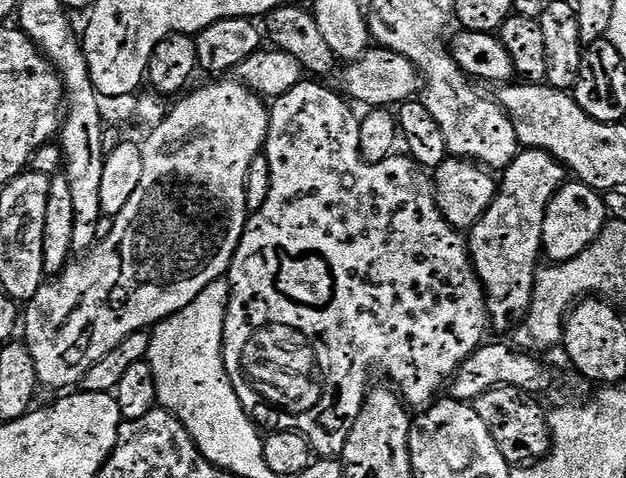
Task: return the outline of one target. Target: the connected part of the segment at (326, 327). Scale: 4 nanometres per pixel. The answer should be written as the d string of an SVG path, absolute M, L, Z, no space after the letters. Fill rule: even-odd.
M300 82L298 85L296 85L295 88L288 90L288 92L283 96L278 97L278 99L274 101L273 107L270 109L270 129L267 135L267 143L265 147L265 157L267 156L268 168L266 168L266 171L269 173L269 187L266 189L266 192L268 191L267 201L265 201L264 204L261 204L261 207L258 209L258 212L263 215L263 218L265 218L269 224L283 224L283 226L285 226L285 230L291 230L291 256L293 256L293 260L295 260L295 258L299 258L299 262L303 264L303 268L295 268L293 272L291 272L291 268L283 270L283 272L285 272L285 280L287 280L287 278L291 278L291 280L293 280L293 282L291 282L291 284L293 284L293 290L291 290L291 284L285 284L285 286L287 286L287 290L291 292L291 294L289 294L289 296L291 296L291 306L285 306L285 308L283 308L283 312L281 312L281 310L277 310L277 312L275 312L275 322L279 322L279 340L277 340L275 345L271 347L271 354L273 354L273 357L265 356L265 354L263 354L261 358L257 358L256 364L243 364L243 366L239 366L239 372L241 372L241 380L245 380L245 382L249 384L249 392L251 392L253 396L269 398L273 404L281 404L283 408L287 408L287 406L289 406L289 410L291 410L291 412L295 410L295 412L299 412L301 416L303 416L303 412L305 412L305 406L307 406L307 404L317 404L317 402L315 402L315 398L319 400L319 396L325 396L325 394L327 394L325 402L331 402L331 400L333 400L333 396L339 396L337 400L333 400L333 406L335 406L335 412L339 414L339 418L323 418L323 424L321 424L321 426L313 426L313 424L311 424L311 420L309 420L309 422L303 422L303 424L307 424L307 426L287 426L287 424L285 424L283 420L279 420L279 418L277 418L277 416L275 416L271 410L267 410L267 404L265 404L261 398L257 398L257 402L255 402L255 404L251 402L251 406L255 406L255 410L257 410L257 412L254 412L250 416L251 418L257 418L257 416L259 416L261 420L265 420L265 416L269 416L269 422L271 422L271 418L273 418L273 420L277 422L277 426L281 426L281 433L299 433L300 436L306 437L311 448L314 449L314 451L318 453L320 457L335 458L338 457L340 453L342 453L345 442L349 438L349 434L353 430L353 426L361 414L361 410L363 409L363 401L367 399L369 393L367 375L369 375L370 372L374 370L374 368L376 368L376 370L379 372L387 372L388 378L392 380L388 381L394 385L399 395L403 397L404 401L406 401L406 403L410 405L412 409L426 410L435 404L437 397L440 395L438 392L441 391L443 387L444 391L444 389L446 389L448 385L452 383L453 377L460 370L460 365L464 364L464 362L466 362L466 360L469 359L469 357L480 348L480 345L484 343L485 338L483 338L483 335L485 335L486 332L489 332L489 317L487 315L487 295L483 293L483 283L479 280L479 276L477 273L475 273L475 268L471 264L471 253L469 251L468 241L465 239L464 233L462 231L455 229L454 226L452 226L450 222L446 220L445 217L443 217L443 211L439 207L437 198L435 197L435 185L433 183L432 177L428 175L424 169L420 168L414 160L408 158L406 155L403 155L403 157L399 156L400 154L393 154L389 157L389 159L382 160L380 162L374 162L375 164L370 164L369 161L363 160L367 158L365 158L365 153L362 149L363 139L361 139L359 136L359 129L361 127L360 117L357 118L353 113L351 113L350 106L347 105L346 102L343 101L337 93L330 92L330 90L327 88L322 88L322 86L319 85L322 83L311 83L315 84ZM259 386L261 386L261 392L263 392L263 388L267 388L269 392L275 392L275 394L257 394Z

